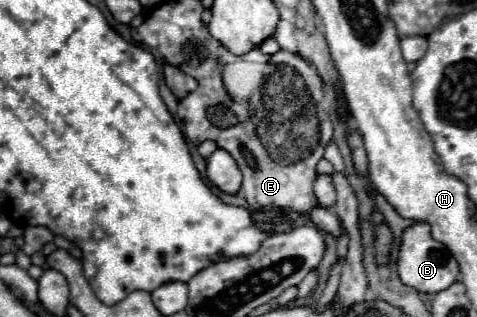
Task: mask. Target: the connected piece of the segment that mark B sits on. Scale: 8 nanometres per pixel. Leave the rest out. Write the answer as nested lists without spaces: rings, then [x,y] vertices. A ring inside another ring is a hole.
[[[417,222],[403,232],[397,268],[399,268],[399,276],[401,276],[403,284],[407,284],[423,294],[437,294],[437,292],[449,288],[459,276],[459,266],[455,262],[455,258],[449,254],[449,250],[443,244],[433,240],[431,228],[425,222]]]

